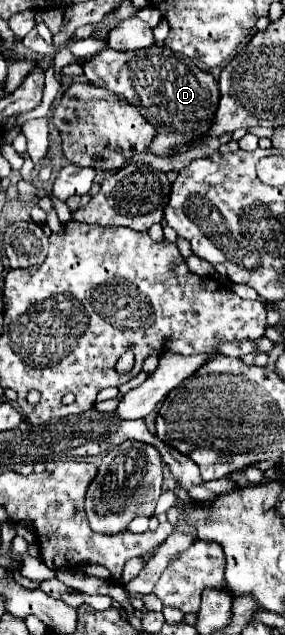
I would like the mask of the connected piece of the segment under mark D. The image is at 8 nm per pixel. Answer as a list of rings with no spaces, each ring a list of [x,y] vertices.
[[[150,46],[140,52],[116,52],[106,48],[88,58],[82,68],[92,84],[138,106],[140,114],[158,130],[150,144],[150,152],[156,156],[172,156],[170,150],[186,146],[186,142],[194,142],[194,138],[202,138],[202,134],[210,130],[210,122],[214,122],[214,110],[218,110],[220,98],[218,82],[184,54],[162,46]]]

